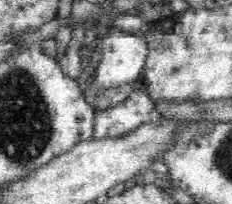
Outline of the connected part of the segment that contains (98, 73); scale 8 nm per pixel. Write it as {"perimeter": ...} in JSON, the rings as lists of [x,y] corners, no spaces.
{"perimeter":[[[109,26],[108,35],[102,43],[102,59],[95,70],[92,86],[102,89],[126,84],[132,85],[133,81],[137,80],[141,76],[140,73],[144,71],[149,53],[148,40],[144,34],[140,36],[128,34]]]}

